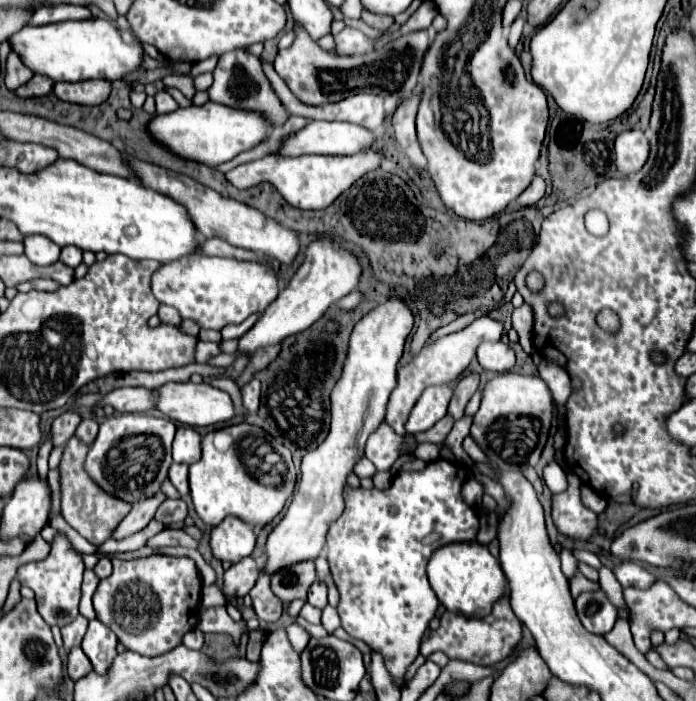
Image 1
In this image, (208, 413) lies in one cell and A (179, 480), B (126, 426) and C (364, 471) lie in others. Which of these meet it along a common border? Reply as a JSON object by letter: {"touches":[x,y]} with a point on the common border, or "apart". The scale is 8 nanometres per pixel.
{"A":"apart","B":{"touches":[168,418]},"C":"apart"}

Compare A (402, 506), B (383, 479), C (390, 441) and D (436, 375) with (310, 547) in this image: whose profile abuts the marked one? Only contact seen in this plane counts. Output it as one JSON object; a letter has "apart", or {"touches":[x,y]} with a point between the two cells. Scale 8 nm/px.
{"A":{"touches":[336,518]},"B":"apart","C":{"touches":[370,436]},"D":{"touches":[391,393]}}

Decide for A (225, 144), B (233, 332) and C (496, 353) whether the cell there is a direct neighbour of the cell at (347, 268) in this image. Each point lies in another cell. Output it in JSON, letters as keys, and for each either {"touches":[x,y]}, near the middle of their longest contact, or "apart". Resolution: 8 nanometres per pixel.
{"A":"apart","B":{"touches":[250,328]},"C":"apart"}

